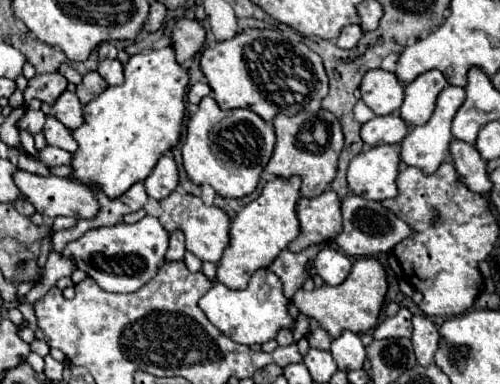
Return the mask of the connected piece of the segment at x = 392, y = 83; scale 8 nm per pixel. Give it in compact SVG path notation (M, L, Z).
M369 70L361 80L361 100L377 114L387 116L399 110L403 102L403 84L393 72Z

